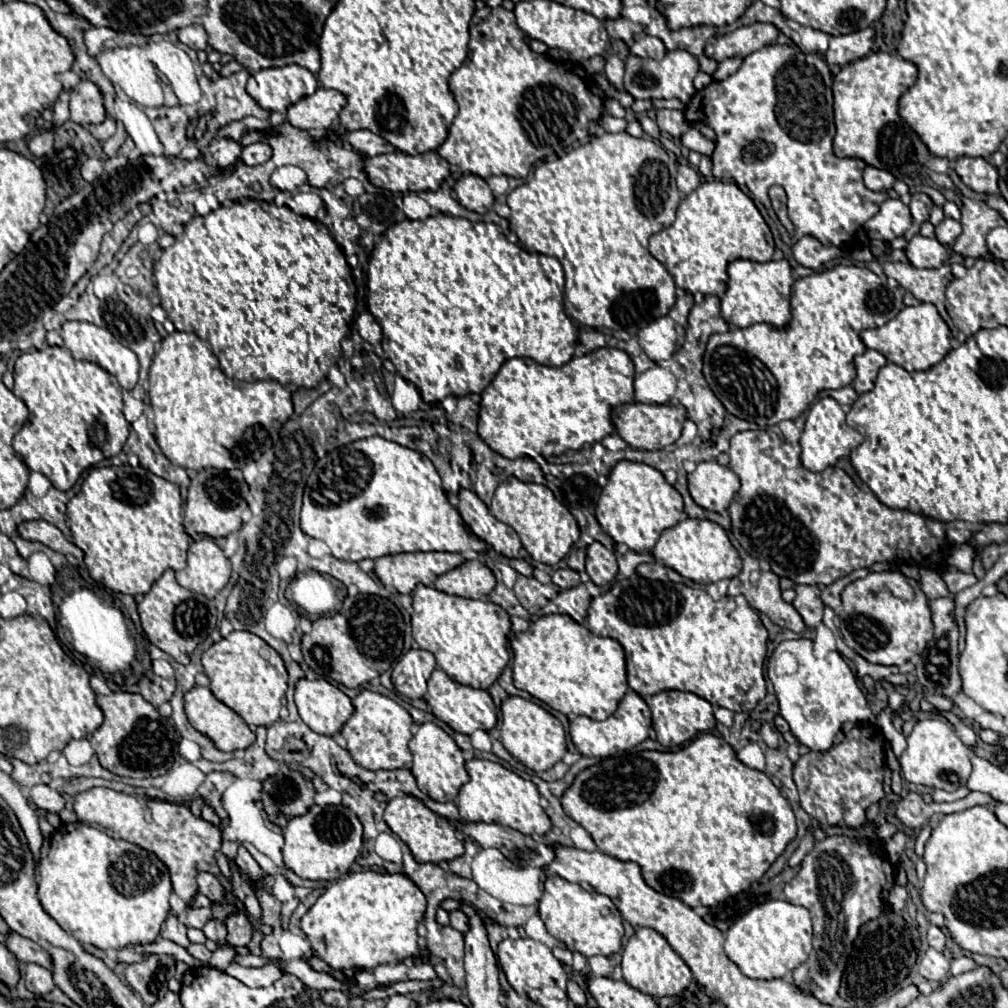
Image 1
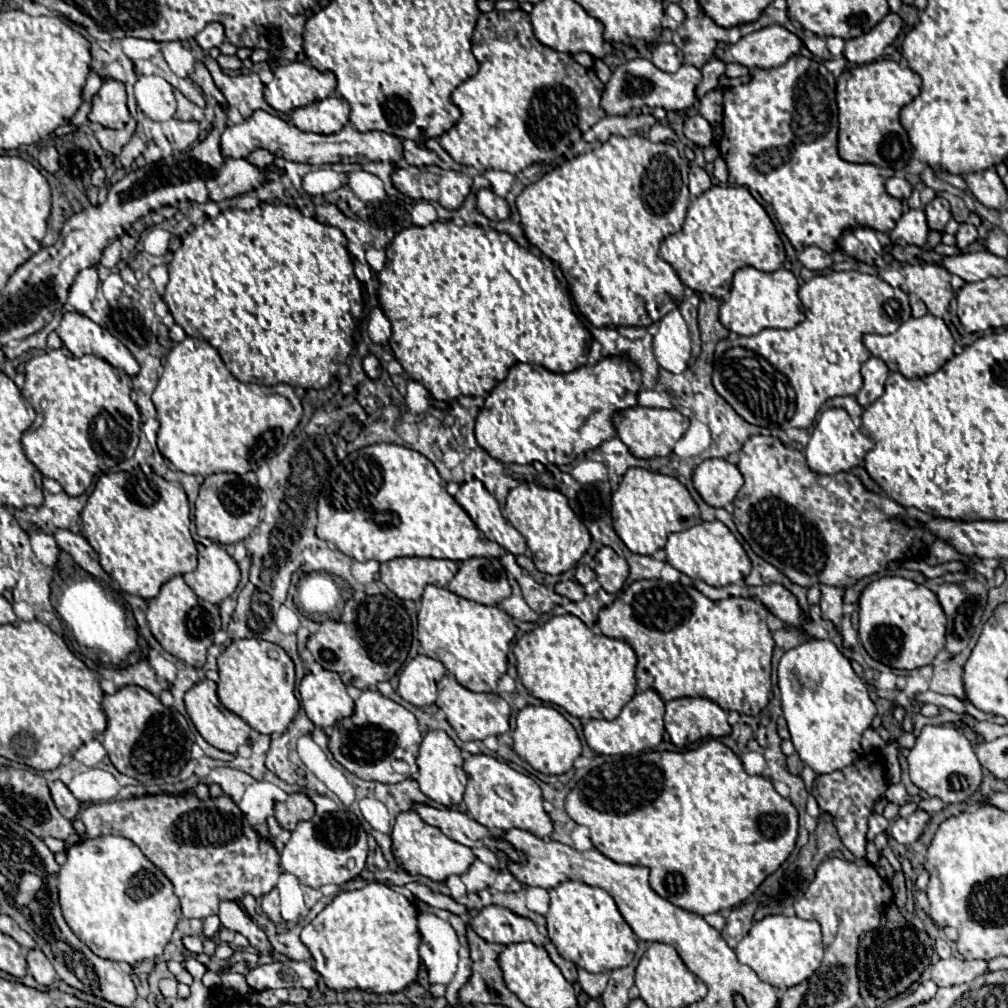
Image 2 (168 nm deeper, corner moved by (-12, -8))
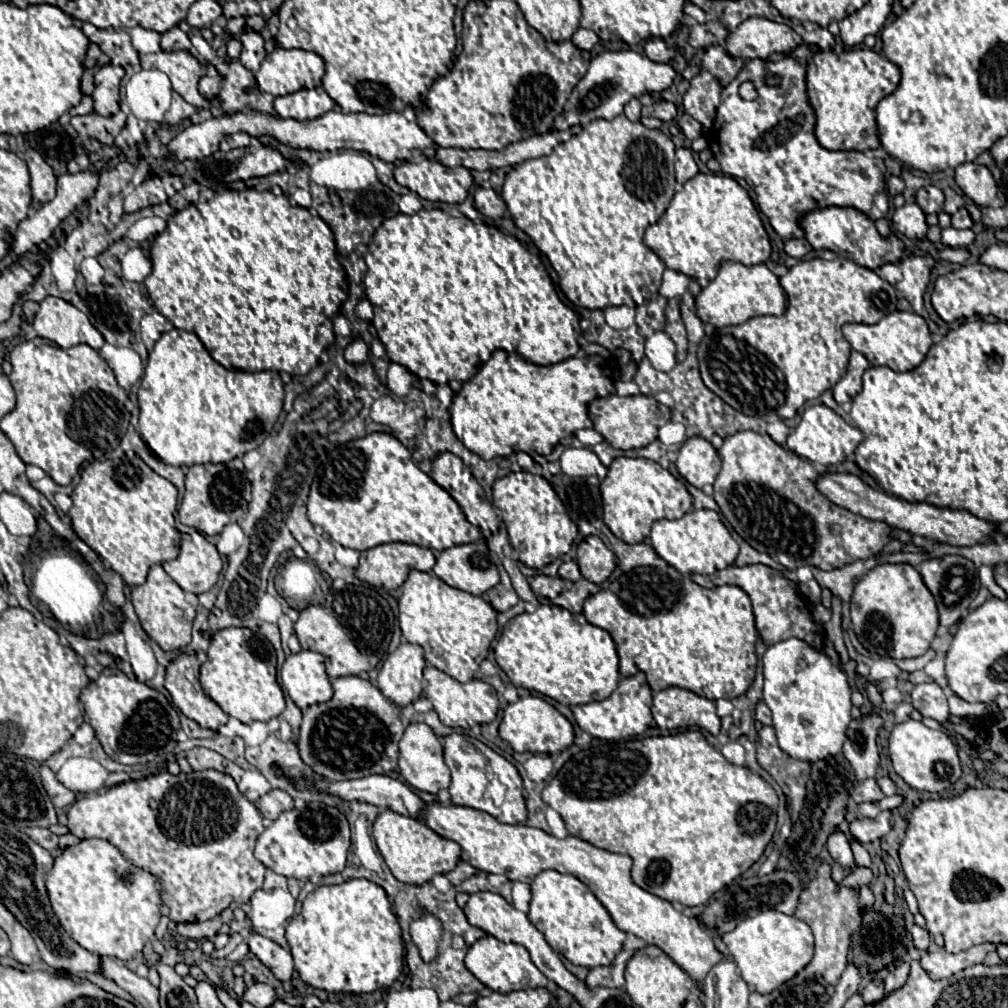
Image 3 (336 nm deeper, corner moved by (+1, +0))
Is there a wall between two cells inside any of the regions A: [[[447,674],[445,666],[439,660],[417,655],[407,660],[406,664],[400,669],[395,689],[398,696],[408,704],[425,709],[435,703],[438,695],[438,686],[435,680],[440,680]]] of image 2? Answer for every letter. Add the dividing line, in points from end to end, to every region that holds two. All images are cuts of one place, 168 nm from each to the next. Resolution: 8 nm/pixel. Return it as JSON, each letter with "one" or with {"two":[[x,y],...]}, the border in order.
{"A":"one"}

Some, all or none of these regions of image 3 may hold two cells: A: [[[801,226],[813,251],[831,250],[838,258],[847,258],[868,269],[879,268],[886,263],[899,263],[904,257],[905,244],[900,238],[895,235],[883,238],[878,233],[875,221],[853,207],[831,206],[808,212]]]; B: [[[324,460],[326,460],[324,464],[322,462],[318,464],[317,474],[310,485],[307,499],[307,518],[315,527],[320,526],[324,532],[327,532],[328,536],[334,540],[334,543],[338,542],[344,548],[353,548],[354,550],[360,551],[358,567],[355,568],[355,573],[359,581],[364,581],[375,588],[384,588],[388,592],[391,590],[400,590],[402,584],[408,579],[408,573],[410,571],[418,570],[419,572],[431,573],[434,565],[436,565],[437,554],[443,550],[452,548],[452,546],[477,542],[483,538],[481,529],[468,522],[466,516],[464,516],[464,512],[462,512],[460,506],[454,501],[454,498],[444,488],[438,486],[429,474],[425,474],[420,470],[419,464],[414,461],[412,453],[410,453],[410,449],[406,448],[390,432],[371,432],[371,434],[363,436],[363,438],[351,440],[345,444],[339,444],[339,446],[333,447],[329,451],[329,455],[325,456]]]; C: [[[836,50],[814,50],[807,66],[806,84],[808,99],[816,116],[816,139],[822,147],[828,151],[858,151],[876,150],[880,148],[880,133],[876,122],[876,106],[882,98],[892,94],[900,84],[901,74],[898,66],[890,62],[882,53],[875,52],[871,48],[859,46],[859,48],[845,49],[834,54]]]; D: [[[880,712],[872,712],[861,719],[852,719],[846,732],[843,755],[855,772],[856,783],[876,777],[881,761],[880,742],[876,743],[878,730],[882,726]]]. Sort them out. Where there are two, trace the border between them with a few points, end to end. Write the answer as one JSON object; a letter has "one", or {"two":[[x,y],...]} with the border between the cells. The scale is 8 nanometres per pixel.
{"A":"one","B":{"two":[[360,553],[364,549],[380,543],[404,541],[428,547],[436,554]]},"C":"one","D":"one"}

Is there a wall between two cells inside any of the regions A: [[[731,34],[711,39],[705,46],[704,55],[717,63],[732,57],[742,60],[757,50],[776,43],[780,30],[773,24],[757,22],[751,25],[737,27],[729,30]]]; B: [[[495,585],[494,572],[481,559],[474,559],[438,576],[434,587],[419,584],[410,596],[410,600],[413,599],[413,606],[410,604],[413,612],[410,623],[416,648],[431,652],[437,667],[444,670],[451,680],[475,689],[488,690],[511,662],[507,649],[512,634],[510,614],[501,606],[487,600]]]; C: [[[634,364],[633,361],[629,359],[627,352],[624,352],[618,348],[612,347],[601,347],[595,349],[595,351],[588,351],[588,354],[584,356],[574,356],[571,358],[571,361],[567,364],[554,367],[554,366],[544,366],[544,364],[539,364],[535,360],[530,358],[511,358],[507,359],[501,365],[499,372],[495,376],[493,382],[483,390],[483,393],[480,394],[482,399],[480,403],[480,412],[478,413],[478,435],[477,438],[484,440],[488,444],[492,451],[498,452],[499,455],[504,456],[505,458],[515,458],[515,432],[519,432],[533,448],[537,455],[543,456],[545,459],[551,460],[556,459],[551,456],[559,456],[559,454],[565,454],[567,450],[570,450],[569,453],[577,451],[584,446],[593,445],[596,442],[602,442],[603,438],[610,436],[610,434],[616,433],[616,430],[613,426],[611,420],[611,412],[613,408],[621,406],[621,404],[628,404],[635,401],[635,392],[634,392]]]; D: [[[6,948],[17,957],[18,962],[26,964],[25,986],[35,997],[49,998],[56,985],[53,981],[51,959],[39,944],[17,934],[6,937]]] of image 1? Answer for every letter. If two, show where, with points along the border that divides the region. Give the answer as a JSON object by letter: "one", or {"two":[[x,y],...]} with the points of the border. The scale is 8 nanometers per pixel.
{"A":"one","B":{"two":[[433,587],[452,595],[472,599],[483,598],[486,600]]},"C":"one","D":{"two":[[26,965],[29,962],[37,963],[51,971]]}}

